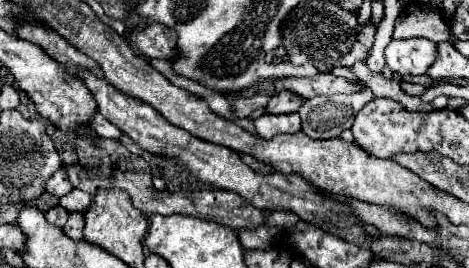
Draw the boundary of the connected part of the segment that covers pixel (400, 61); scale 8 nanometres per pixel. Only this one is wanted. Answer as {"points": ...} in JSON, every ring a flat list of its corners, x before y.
{"points":[[428,38,392,40,386,46,386,66,400,76,420,76,436,60,436,44]]}

